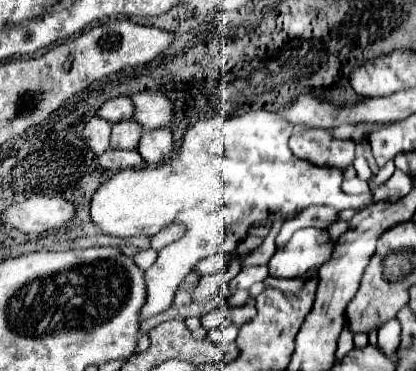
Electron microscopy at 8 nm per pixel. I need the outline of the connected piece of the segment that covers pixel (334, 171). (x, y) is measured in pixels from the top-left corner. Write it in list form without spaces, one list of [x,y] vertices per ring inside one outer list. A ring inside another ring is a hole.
[[[237,108],[231,114],[217,114],[209,120],[201,120],[191,128],[187,128],[187,132],[183,134],[181,148],[171,158],[171,162],[145,164],[141,168],[125,168],[115,176],[111,176],[107,182],[103,182],[99,190],[93,194],[91,220],[103,234],[121,236],[121,238],[143,236],[143,234],[153,236],[161,228],[173,222],[183,222],[187,226],[187,234],[179,242],[163,248],[155,264],[145,272],[147,302],[145,308],[141,310],[141,320],[167,310],[173,304],[175,292],[179,290],[179,286],[183,284],[191,268],[197,264],[197,260],[221,252],[233,252],[237,242],[241,242],[247,236],[247,230],[253,224],[273,224],[277,220],[284,221],[286,216],[290,218],[295,212],[300,212],[305,209],[305,206],[311,204],[331,206],[335,202],[335,196],[339,200],[339,210],[369,206],[371,192],[359,196],[347,196],[341,192],[343,172],[339,168],[317,166],[309,160],[293,156],[293,152],[287,148],[289,132],[293,130],[293,126],[289,126],[279,114],[273,114],[273,120],[265,124],[265,116],[257,116],[257,112],[247,112],[243,108]],[[273,120],[277,120],[277,124],[285,128],[285,132],[277,132],[275,128],[271,128]]]

